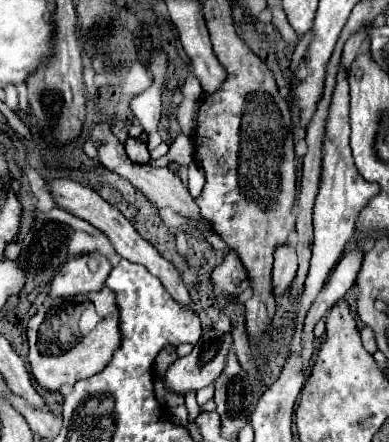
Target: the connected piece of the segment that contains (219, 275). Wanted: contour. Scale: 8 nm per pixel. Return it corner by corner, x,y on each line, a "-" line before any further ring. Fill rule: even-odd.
229,250
223,264
219,264
213,274
211,274
211,282
215,286
219,286
221,290
225,290
227,294
241,294
249,288
249,278
247,278
247,270
241,264
239,256
235,250

